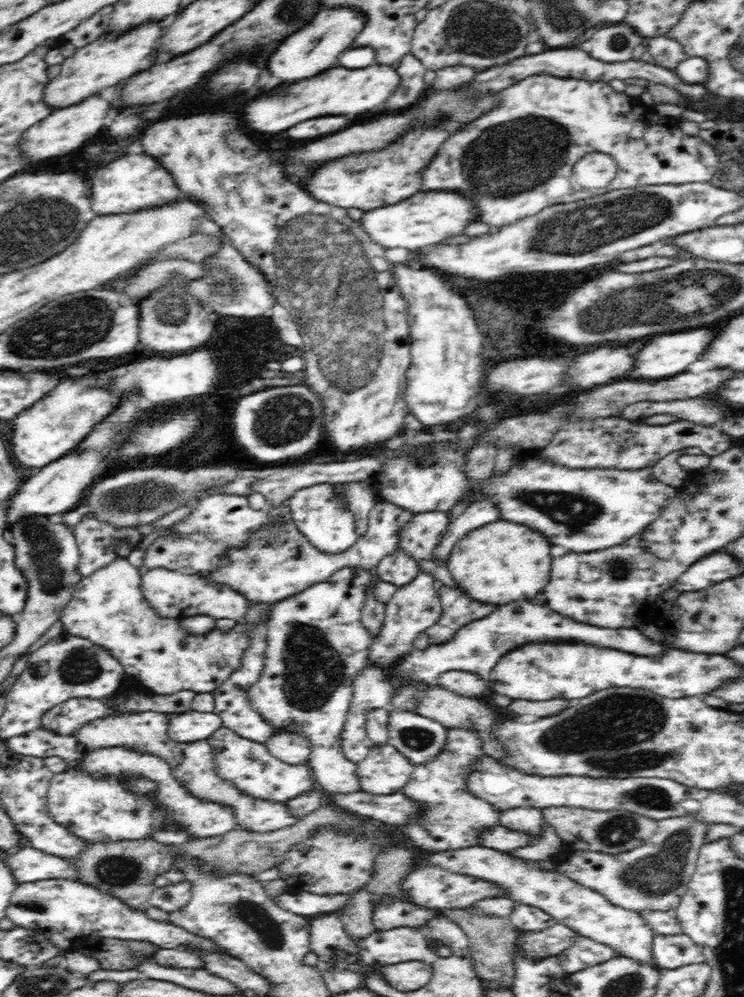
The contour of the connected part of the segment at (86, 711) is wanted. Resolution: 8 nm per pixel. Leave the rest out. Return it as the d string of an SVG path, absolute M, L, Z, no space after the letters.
M72 698L50 708L41 718L41 726L62 736L76 736L84 724L96 718L113 717L119 712L108 709L101 699Z

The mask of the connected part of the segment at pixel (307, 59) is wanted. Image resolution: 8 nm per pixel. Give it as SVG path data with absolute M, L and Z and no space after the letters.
M322 8L310 24L281 41L282 44L278 46L278 50L274 54L271 49L266 67L272 72L272 76L280 78L284 84L292 84L292 82L316 76L320 72L337 66L340 53L349 48L350 43L364 25L365 16L355 8Z

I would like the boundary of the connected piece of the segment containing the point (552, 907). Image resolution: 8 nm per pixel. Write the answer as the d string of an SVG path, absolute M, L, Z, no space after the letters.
M484 845L430 853L430 856L425 856L423 859L420 859L418 865L422 863L435 864L440 868L445 868L456 874L473 876L474 878L491 882L498 888L501 888L501 890L505 892L506 897L516 902L516 905L526 904L528 906L540 908L540 911L546 912L552 919L556 920L556 923L572 929L574 933L578 933L578 935L591 940L596 940L596 942L600 942L600 944L606 944L610 946L614 952L620 954L620 956L626 956L632 960L640 961L640 963L650 965L650 967L654 966L654 969L660 972L660 969L654 965L652 956L652 940L654 940L656 935L652 928L644 922L644 918L641 914L621 908L619 905L612 904L612 902L608 902L599 892L586 888L576 881L570 880L560 872L544 870L536 863L530 863L530 861L515 857L511 853L497 851L493 848L485 847Z

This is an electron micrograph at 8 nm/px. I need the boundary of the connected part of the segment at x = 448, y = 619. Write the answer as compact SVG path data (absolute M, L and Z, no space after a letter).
M439 584L437 591L443 611L436 624L425 630L431 645L444 644L452 640L452 636L464 625L470 624L472 620L480 620L488 616L496 608L484 602L472 600L458 588Z

